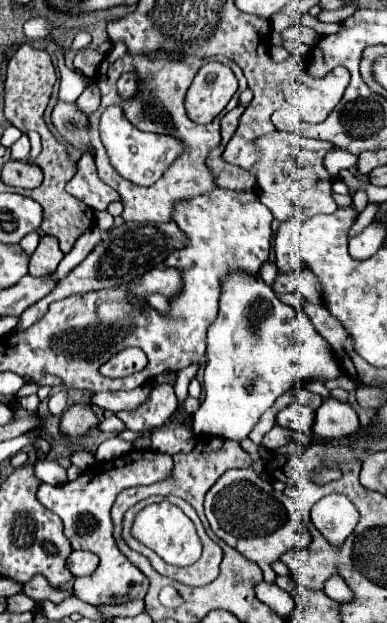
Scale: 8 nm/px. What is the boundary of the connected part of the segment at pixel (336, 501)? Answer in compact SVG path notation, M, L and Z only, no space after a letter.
M339 493L325 495L311 509L311 523L325 535L331 545L341 545L359 521L355 505Z

